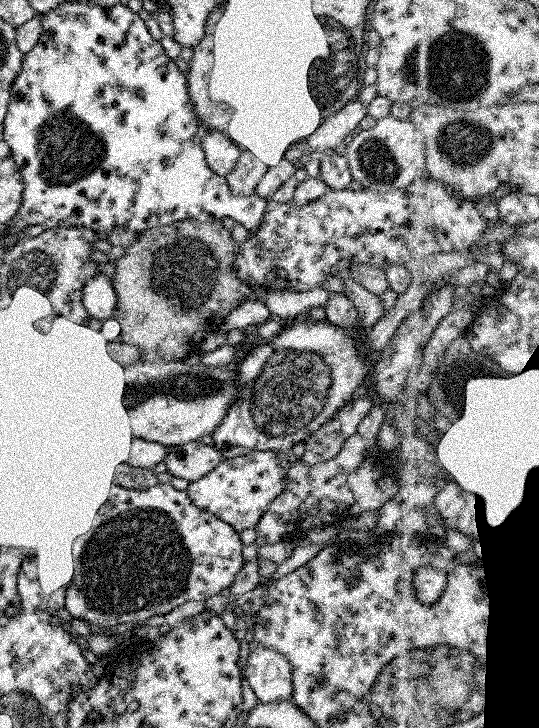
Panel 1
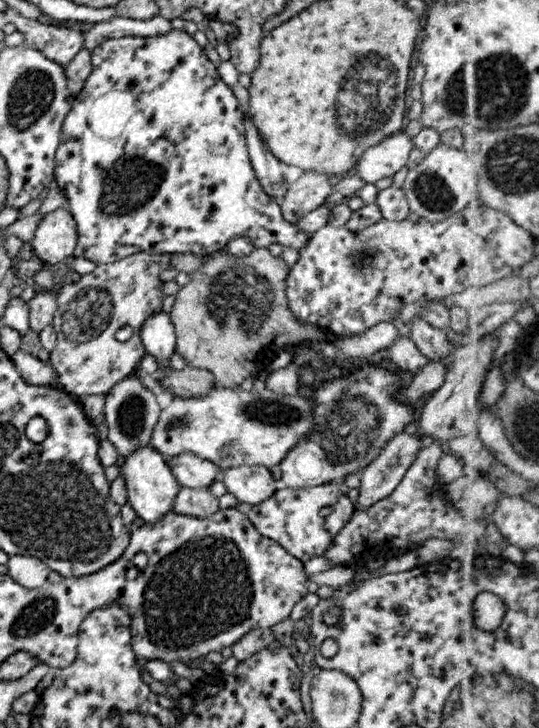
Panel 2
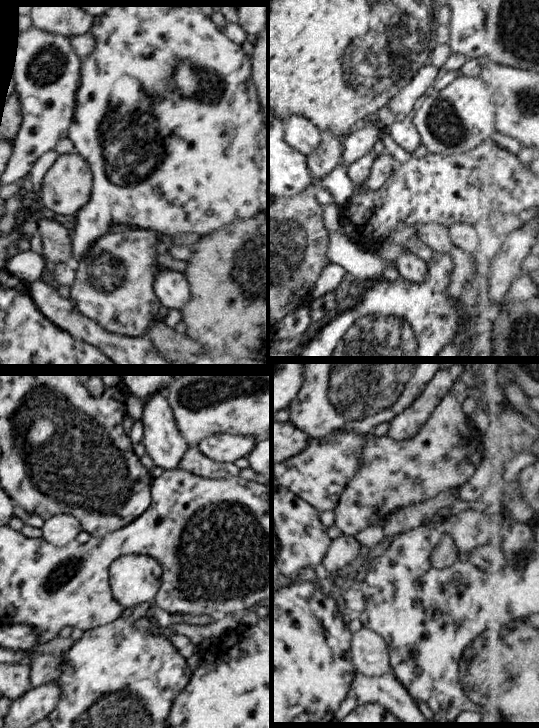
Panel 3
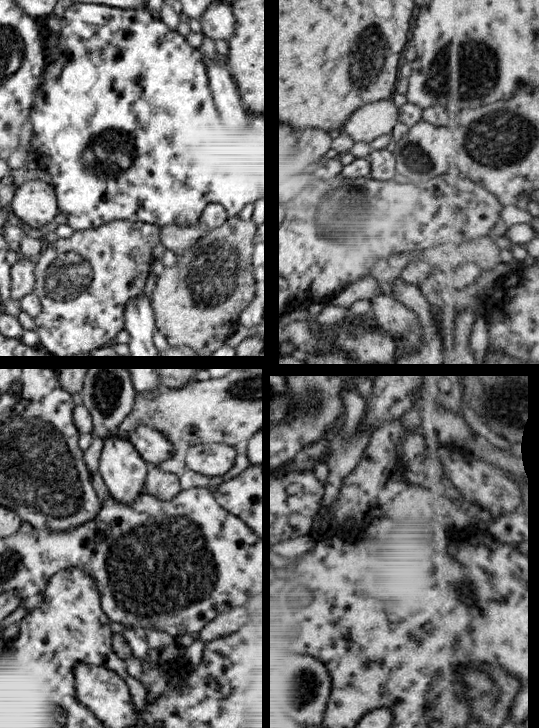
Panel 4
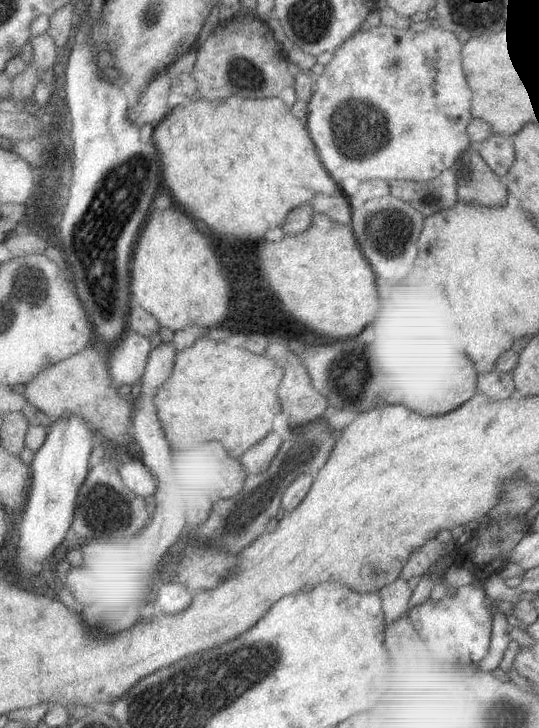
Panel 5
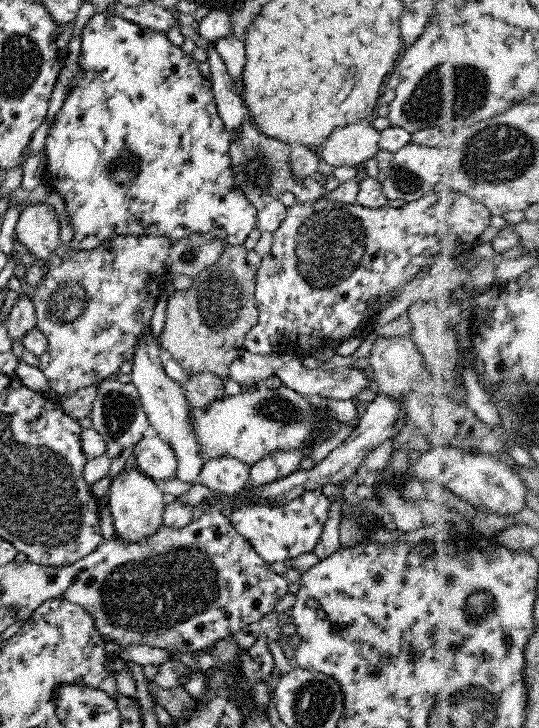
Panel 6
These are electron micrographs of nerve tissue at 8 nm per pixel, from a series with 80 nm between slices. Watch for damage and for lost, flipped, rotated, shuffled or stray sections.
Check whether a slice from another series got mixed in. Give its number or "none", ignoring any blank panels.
5

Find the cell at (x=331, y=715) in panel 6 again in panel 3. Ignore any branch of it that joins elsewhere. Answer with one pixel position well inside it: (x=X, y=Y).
(x=369, y=654)

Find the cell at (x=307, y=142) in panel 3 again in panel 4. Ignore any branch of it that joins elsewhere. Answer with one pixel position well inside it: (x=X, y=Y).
(x=235, y=121)

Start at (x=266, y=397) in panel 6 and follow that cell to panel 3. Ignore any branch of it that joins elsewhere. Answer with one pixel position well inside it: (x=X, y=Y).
(x=224, y=397)

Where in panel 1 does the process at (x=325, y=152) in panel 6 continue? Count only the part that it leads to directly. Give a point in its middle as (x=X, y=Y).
(x=338, y=129)

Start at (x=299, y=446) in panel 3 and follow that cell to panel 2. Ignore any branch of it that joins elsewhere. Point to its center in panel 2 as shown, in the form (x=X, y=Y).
(x=250, y=484)

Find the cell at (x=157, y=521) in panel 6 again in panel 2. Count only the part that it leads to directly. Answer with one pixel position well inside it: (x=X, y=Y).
(x=150, y=488)

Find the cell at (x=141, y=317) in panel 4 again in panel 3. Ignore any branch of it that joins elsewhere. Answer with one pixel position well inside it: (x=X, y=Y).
(x=170, y=286)

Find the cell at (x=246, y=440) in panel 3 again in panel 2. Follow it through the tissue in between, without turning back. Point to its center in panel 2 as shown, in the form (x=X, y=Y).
(x=190, y=472)

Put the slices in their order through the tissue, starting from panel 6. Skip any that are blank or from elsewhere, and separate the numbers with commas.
6, 4, 2, 1, 3

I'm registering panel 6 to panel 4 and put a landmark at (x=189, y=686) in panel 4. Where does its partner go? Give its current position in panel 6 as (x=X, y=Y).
(x=187, y=702)

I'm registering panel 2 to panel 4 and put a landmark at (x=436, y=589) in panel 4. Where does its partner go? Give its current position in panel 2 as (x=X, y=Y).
(x=460, y=610)

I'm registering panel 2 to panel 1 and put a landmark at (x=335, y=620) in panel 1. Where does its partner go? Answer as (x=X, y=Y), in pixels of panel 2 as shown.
(x=396, y=645)

